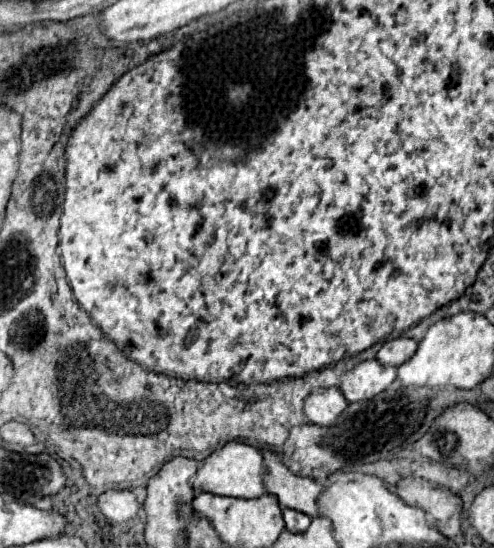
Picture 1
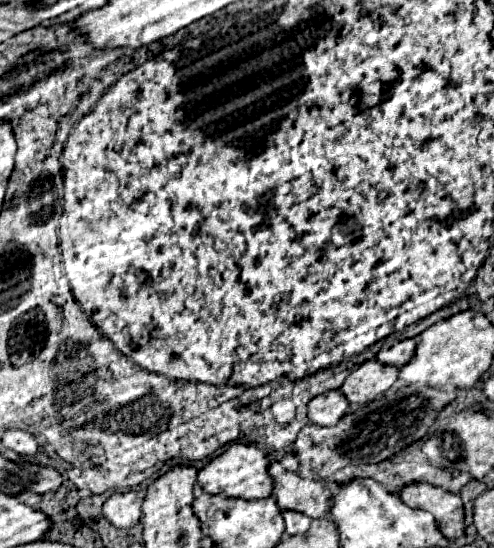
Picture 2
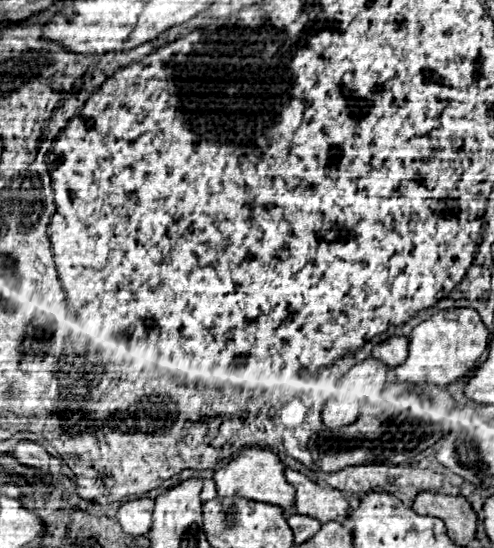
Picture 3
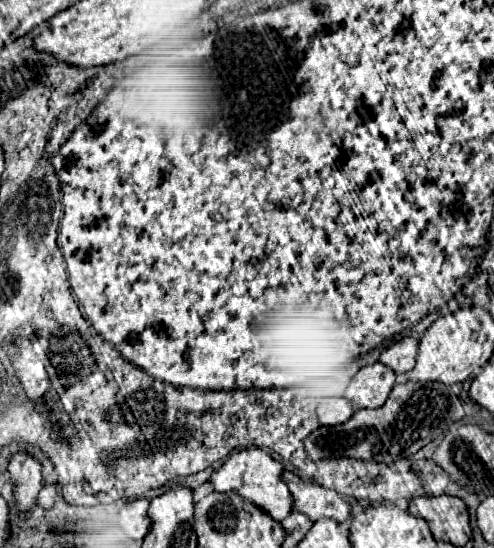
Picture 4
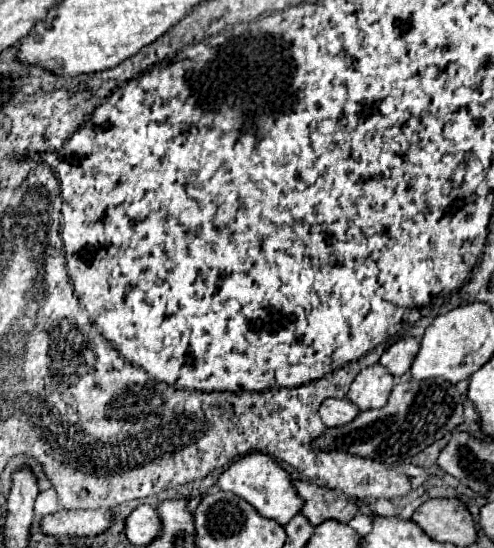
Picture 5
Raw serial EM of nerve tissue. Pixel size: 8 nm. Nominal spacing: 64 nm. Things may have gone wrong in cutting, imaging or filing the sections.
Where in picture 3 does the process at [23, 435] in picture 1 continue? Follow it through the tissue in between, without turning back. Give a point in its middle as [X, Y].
[28, 454]

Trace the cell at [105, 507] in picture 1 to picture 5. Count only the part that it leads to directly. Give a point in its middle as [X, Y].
[144, 527]

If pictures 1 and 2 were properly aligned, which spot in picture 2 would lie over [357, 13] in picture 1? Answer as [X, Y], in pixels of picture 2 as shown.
[357, 13]

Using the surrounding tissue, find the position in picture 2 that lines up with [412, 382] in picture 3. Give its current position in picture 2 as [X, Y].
[421, 384]

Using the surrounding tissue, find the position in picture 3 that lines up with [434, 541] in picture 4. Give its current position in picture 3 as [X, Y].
[443, 544]

